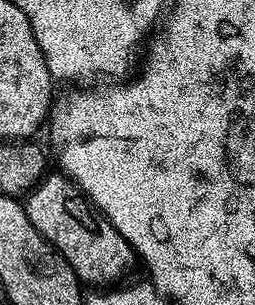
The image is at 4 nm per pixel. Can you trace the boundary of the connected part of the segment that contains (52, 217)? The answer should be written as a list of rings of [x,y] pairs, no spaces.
[[[46,173],[38,185],[29,191],[23,205],[31,224],[35,224],[37,231],[65,257],[86,287],[112,287],[124,279],[121,277],[135,263],[134,252],[127,240],[123,240],[121,233],[85,197],[81,187],[65,174]]]

